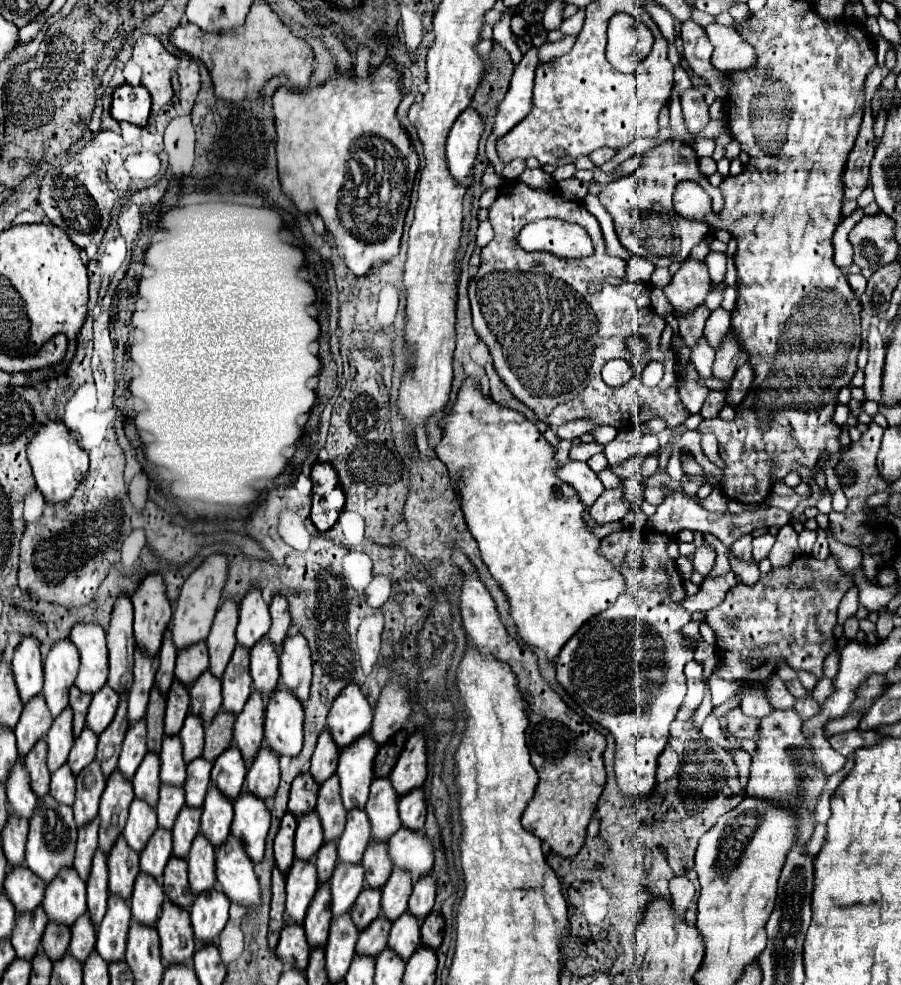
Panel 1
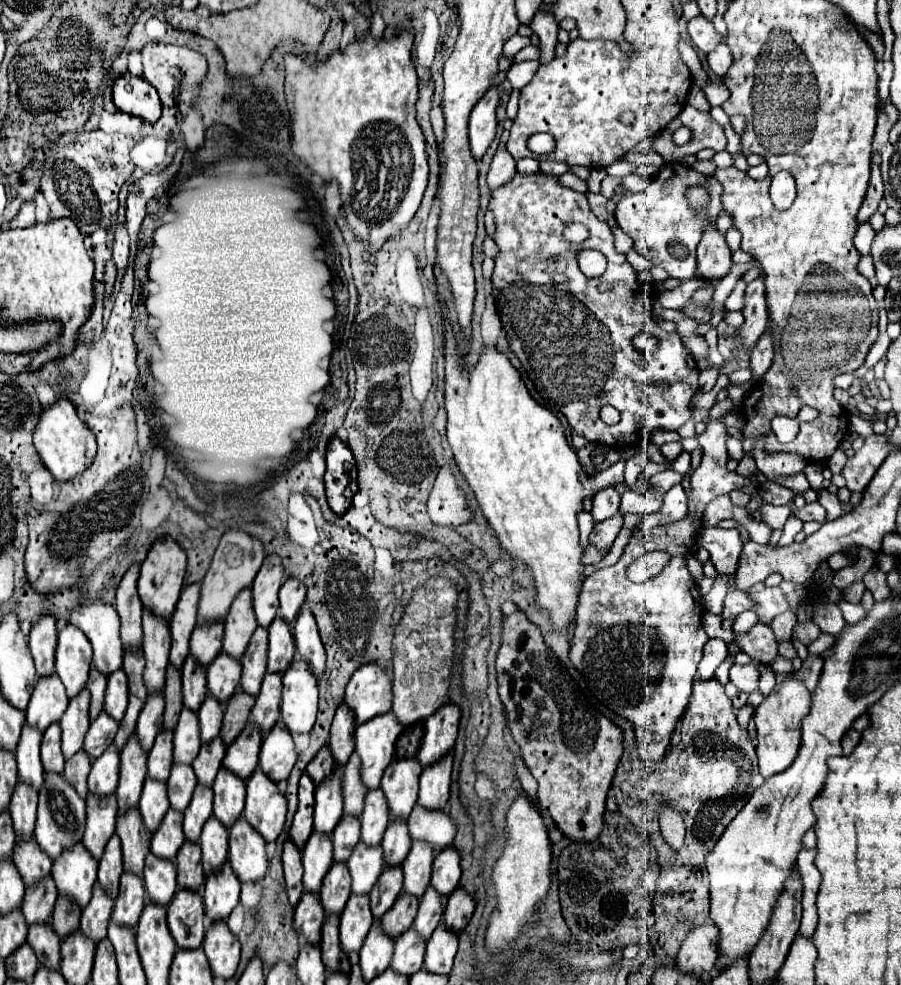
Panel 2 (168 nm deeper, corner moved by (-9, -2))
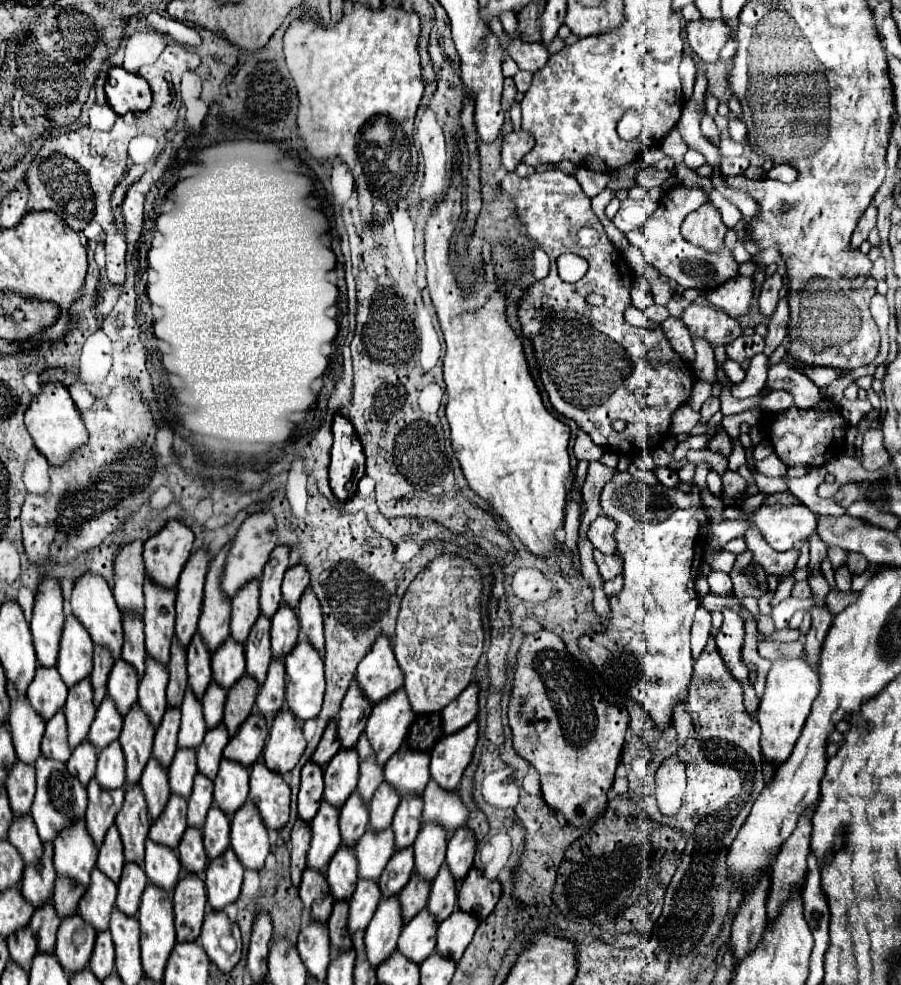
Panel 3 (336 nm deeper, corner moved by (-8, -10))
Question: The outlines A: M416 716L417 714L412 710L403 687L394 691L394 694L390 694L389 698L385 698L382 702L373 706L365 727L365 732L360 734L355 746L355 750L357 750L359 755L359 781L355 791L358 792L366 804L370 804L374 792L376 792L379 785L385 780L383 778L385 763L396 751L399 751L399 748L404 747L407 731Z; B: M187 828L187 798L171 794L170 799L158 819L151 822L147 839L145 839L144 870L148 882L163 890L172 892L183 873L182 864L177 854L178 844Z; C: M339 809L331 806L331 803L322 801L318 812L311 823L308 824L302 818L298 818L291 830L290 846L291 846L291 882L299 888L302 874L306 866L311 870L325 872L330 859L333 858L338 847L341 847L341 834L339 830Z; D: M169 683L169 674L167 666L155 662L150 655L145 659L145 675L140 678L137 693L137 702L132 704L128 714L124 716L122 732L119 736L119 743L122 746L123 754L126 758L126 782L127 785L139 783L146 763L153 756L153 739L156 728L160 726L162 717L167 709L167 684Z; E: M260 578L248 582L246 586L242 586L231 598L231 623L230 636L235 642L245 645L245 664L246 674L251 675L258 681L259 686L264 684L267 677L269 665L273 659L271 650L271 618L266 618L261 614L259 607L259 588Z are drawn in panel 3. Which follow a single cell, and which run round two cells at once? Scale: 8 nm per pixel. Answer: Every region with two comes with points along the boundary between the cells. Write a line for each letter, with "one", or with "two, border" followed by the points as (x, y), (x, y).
A: two, border (365, 731), (366, 738), (373, 749), (374, 757), (383, 766)
B: two, border (147, 837), (152, 841), (176, 850)
C: two, border (310, 824), (310, 841), (306, 852), (307, 865)
D: two, border (138, 702), (138, 705), (155, 728)
E: two, border (260, 613), (253, 622), (243, 643)

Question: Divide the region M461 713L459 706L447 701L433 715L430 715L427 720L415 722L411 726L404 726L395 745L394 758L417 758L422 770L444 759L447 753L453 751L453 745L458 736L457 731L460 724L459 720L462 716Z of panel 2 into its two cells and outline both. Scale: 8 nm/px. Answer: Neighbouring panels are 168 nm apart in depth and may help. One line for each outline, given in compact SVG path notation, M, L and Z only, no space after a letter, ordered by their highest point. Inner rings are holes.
M447 701L424 720L423 739L416 755L422 770L433 766L453 751L461 713L459 706Z
M424 720L415 722L411 726L404 726L395 745L394 758L416 758L418 749L422 743L423 734Z

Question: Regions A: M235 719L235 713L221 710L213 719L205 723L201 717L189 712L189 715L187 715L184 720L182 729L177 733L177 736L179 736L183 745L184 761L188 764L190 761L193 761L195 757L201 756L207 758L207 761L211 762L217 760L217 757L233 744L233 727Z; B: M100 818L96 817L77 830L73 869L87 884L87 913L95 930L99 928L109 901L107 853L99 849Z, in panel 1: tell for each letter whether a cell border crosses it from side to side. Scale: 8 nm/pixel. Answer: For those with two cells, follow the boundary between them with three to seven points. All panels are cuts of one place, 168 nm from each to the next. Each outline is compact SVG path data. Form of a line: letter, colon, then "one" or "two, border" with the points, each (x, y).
A: two, border (206, 723), (204, 725), (204, 744), (201, 755)
B: two, border (98, 847), (93, 855), (85, 882)

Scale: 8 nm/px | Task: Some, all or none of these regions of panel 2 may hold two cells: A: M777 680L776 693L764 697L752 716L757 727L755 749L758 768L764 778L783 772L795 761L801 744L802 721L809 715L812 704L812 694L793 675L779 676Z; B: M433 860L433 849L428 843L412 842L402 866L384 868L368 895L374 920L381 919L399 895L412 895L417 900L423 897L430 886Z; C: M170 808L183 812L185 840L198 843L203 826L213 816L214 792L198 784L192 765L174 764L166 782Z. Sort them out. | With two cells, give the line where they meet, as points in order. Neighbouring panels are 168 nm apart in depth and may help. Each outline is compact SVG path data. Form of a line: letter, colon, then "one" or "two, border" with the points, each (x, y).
A: one
B: two, border (402, 866), (403, 880), (402, 893)
C: two, border (198, 784), (194, 787), (192, 797), (184, 812)

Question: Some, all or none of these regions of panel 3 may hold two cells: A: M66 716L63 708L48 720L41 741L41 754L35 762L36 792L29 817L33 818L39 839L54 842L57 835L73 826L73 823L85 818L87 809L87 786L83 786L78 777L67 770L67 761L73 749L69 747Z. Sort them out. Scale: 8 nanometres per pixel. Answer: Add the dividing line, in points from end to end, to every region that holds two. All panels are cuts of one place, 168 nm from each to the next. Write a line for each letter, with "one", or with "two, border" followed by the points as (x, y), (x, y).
A: two, border (41, 754), (54, 758), (66, 763)

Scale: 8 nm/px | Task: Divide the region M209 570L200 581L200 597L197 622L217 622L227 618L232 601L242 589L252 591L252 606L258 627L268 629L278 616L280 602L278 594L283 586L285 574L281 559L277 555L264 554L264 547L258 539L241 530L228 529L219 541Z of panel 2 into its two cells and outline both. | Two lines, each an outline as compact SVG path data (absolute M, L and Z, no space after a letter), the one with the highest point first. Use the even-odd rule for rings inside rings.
M228 529L219 541L209 570L200 581L197 622L217 622L227 618L232 601L242 589L250 588L263 564L264 547L258 539L241 530Z
M265 556L259 572L250 585L252 606L258 627L269 630L271 622L277 618L280 608L278 594L285 577L280 557Z

